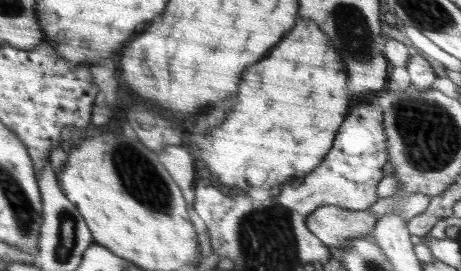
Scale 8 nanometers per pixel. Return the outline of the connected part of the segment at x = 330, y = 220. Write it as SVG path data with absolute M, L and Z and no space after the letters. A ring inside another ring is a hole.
M338 206L315 209L305 221L306 227L331 249L347 246L352 238L371 233L378 221L371 211L345 210Z

